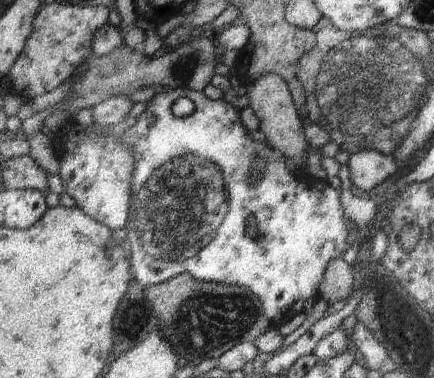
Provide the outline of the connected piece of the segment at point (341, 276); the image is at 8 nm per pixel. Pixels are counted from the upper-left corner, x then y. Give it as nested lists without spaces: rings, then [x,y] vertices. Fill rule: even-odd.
[[[343,258],[332,260],[325,269],[323,280],[319,283],[319,298],[325,299],[329,305],[338,300],[349,298],[353,294],[353,280],[356,272]]]

